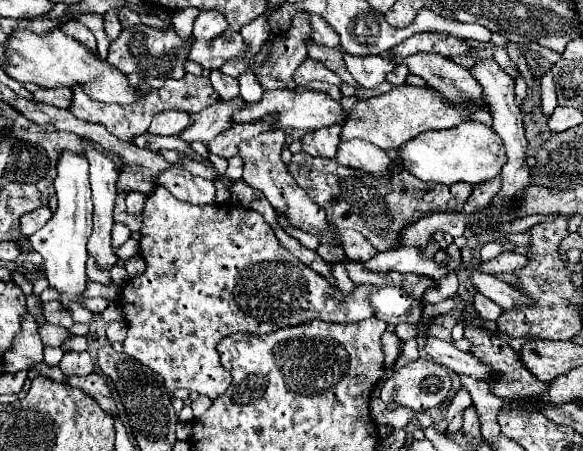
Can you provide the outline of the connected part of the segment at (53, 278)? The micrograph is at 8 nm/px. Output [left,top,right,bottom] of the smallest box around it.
[29,151,95,323]

